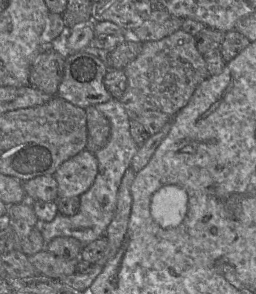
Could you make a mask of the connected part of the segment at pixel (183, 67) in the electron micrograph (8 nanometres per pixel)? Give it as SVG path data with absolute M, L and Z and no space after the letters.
M182 28L158 41L143 42L139 55L123 70L127 76L127 87L119 101L132 116L153 110L172 118L188 103L197 87L210 76L205 58L197 49L196 38Z

